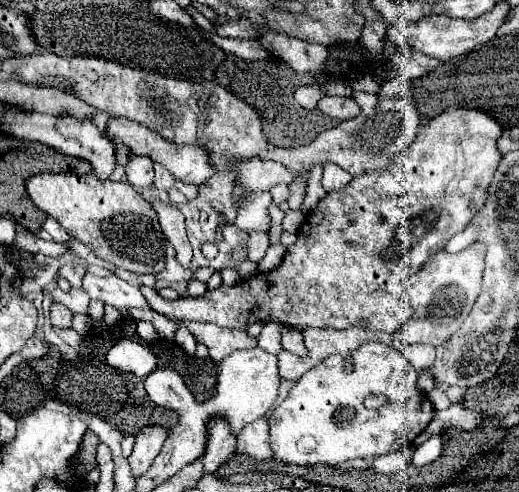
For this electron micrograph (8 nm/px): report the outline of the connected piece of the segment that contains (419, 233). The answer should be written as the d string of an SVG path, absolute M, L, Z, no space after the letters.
M448 108L420 128L416 142L408 152L396 156L388 170L374 170L356 176L348 188L332 190L320 204L306 214L298 230L298 240L288 248L282 264L270 272L258 272L246 282L234 286L222 284L206 292L202 298L164 300L154 288L142 288L148 304L166 316L194 322L214 322L220 328L244 330L254 322L280 322L298 330L334 328L346 330L356 322L364 322L370 330L394 334L406 326L412 316L410 298L402 282L416 274L430 256L440 252L446 242L464 230L474 214L486 202L486 190L500 162L496 146L502 128L496 120L480 110Z

